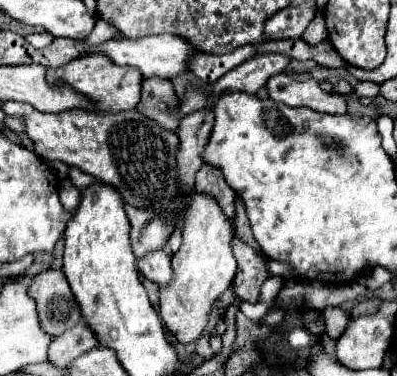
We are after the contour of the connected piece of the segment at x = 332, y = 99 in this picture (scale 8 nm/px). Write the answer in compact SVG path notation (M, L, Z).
M281 72L269 78L267 90L273 100L289 106L307 106L325 114L347 114L347 100L339 94L323 92L313 76L299 82Z

